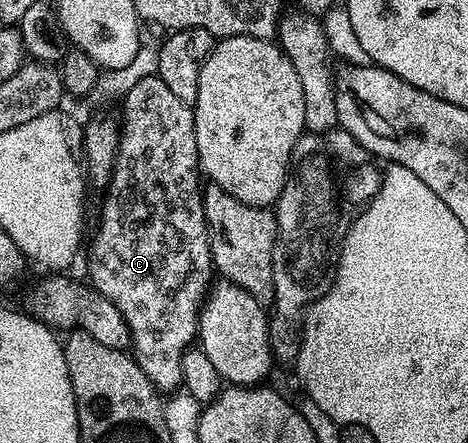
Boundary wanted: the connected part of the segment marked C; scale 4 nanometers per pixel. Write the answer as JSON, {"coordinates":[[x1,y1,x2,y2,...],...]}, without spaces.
{"coordinates":[[158,75,140,78,140,82,136,82,136,86,132,86,132,90,126,92,121,104,122,116,120,115,118,157,114,163,114,173,110,179,108,189,110,197,102,204,102,217,98,220,98,229,94,232,94,241,90,244,90,280,95,284,91,285,96,289,98,295,108,298,108,302,112,302,116,306,116,310,124,316,124,322,130,331,132,355,137,360,140,370,144,370,144,374,151,380,159,393,170,394,183,387,182,354,195,343,198,334,198,314,202,310,208,289,211,287,210,272,212,276,212,269,214,268,214,260,210,257,210,230,202,205,204,180,200,175,198,151,196,150,194,110,191,105,180,102,180,98,176,98,176,94,172,94,172,90,168,90,168,86,164,86,164,82]]}

